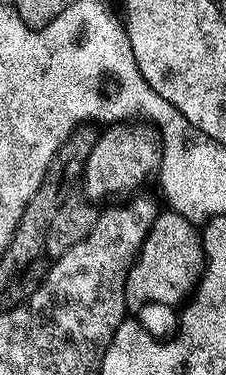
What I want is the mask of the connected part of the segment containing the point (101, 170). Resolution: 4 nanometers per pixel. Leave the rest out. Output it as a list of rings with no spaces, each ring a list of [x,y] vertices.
[[[121,121],[110,124],[98,136],[96,145],[88,155],[83,172],[83,186],[86,192],[93,193],[96,187],[101,185],[107,187],[109,195],[117,195],[125,191],[137,188],[149,174],[151,176],[158,170],[163,162],[162,132],[139,121]]]

